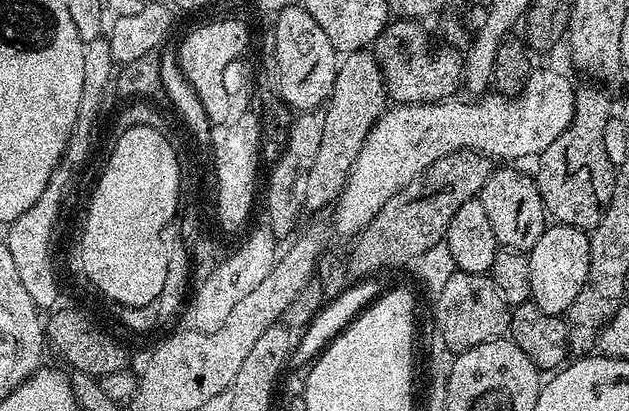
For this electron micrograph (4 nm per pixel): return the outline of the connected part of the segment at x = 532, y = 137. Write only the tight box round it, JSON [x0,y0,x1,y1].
[334,67,576,238]

